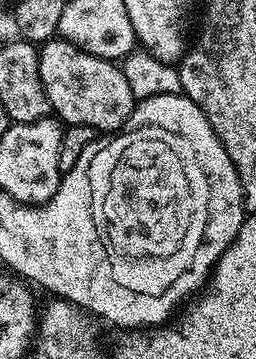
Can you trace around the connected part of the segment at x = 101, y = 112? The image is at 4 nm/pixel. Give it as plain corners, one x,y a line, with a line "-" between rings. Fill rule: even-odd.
52,38
39,48
39,69
51,111
64,125
80,124
95,128
99,134
115,134
131,117
137,101
118,63
82,52
68,40

